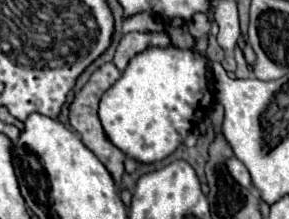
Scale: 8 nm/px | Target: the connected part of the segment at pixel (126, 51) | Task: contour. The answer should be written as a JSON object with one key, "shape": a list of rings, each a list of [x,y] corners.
{"shape":[[[129,32],[121,38],[119,46],[117,46],[117,52],[115,52],[115,58],[113,58],[113,64],[117,66],[119,72],[125,72],[129,60],[133,56],[137,56],[139,52],[147,50],[147,48],[167,48],[171,42],[169,42],[169,36],[167,34],[139,34],[139,32]]]}

